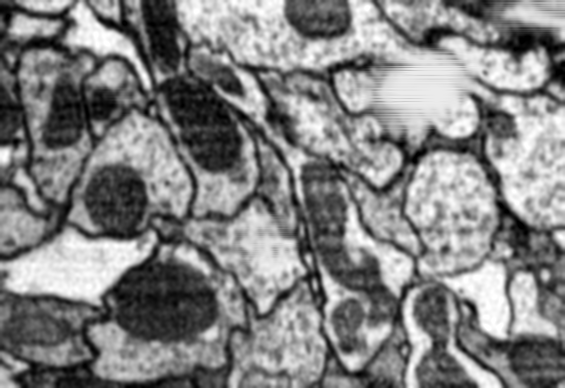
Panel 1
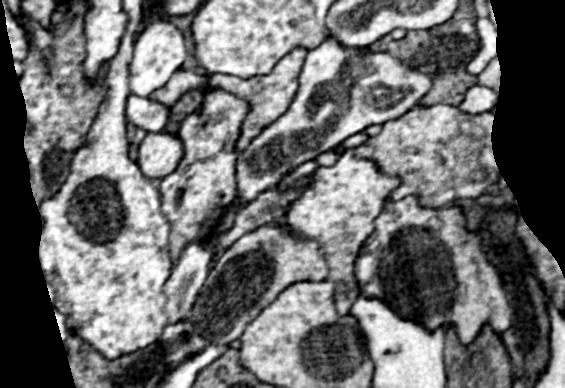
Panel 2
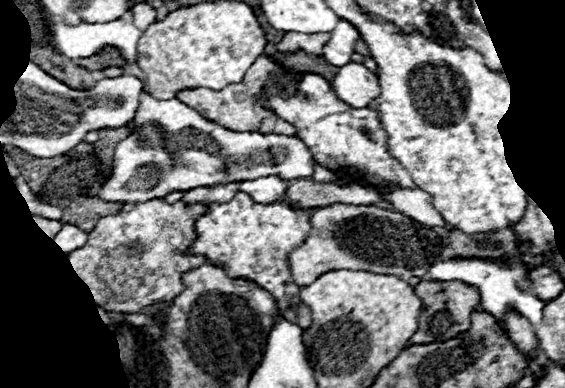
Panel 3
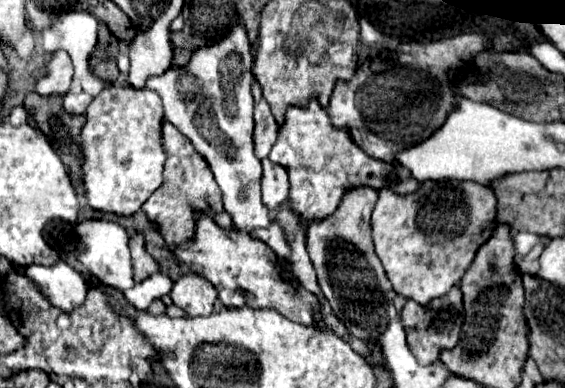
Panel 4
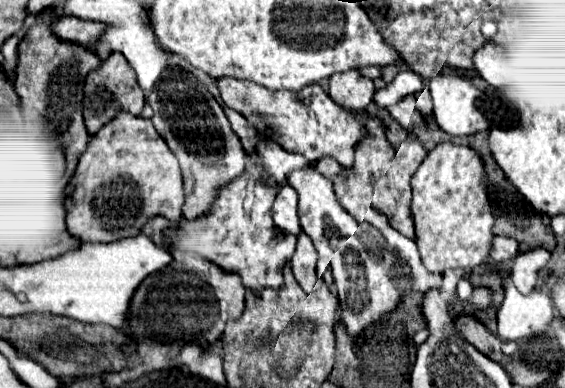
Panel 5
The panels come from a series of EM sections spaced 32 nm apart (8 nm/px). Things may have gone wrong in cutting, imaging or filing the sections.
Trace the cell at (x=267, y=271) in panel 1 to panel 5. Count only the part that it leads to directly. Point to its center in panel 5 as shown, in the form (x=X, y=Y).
(x=238, y=234)

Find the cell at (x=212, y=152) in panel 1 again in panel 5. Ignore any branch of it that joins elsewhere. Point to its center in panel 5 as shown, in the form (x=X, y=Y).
(x=190, y=119)

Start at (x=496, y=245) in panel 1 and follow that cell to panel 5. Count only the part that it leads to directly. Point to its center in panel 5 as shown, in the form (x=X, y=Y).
(x=503, y=248)

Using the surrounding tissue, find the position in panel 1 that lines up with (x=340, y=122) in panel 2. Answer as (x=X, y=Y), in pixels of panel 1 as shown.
(x=336, y=269)

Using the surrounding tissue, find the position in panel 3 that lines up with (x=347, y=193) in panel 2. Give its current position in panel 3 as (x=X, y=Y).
(x=230, y=233)

